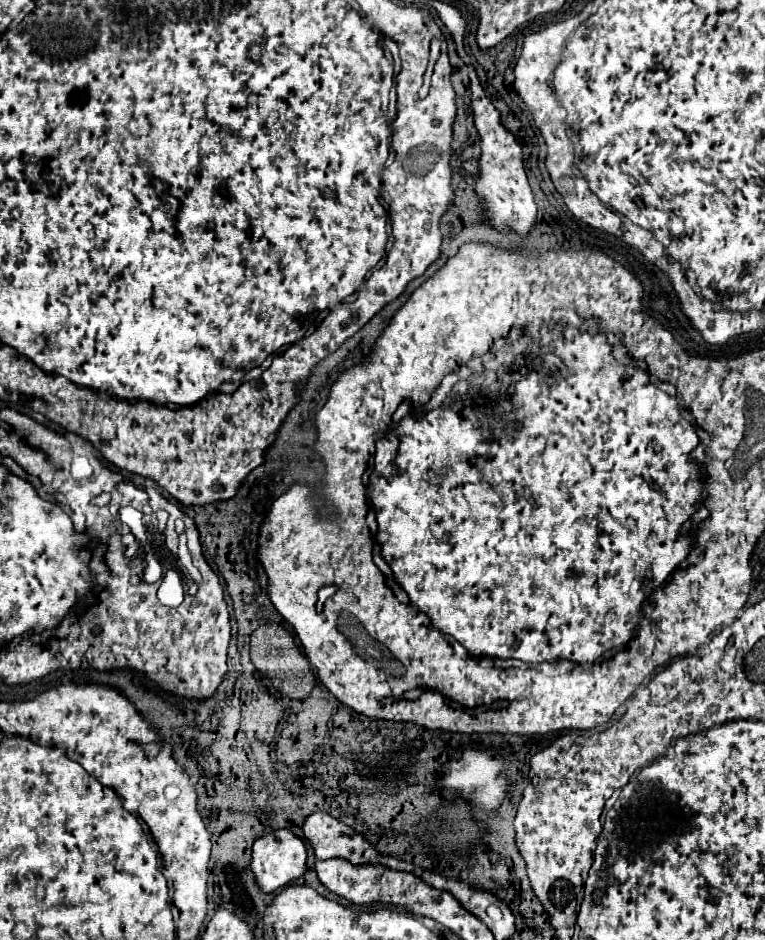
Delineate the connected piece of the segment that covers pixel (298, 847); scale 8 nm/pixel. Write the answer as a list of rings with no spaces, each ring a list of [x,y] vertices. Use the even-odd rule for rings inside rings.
[[[286,828],[270,832],[270,834],[266,834],[254,842],[250,868],[254,872],[258,888],[266,894],[272,894],[278,888],[284,888],[286,884],[290,884],[292,880],[296,880],[304,874],[304,870],[306,870],[306,846],[296,834],[292,834]]]

